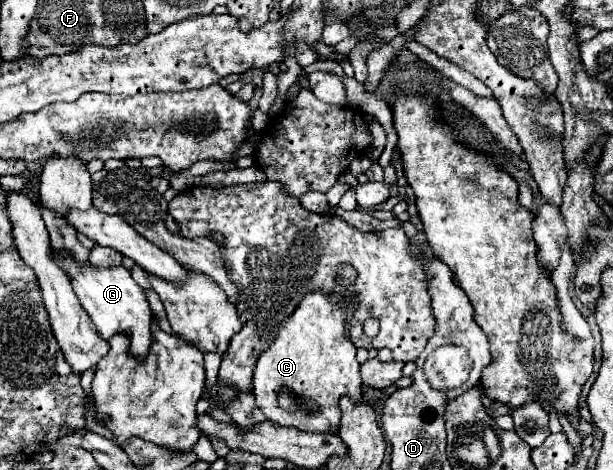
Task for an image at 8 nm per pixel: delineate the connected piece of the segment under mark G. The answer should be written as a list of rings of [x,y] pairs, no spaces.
[[[51,248],[53,260],[59,264],[59,268],[69,276],[71,286],[91,318],[95,332],[103,336],[103,340],[109,340],[115,332],[127,332],[131,336],[131,354],[141,358],[149,352],[151,342],[151,320],[153,312],[149,308],[149,302],[145,298],[143,288],[131,278],[131,272],[123,266],[93,266],[91,262],[79,262],[73,258],[69,250],[57,250]]]

